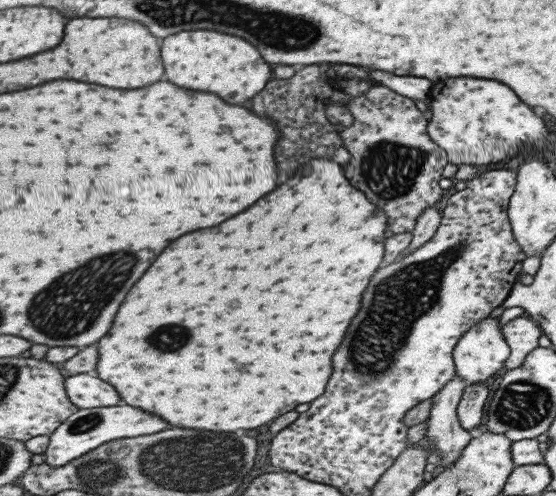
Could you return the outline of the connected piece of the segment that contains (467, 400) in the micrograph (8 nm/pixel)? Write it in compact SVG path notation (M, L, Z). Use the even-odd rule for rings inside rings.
M473 383L464 389L456 409L460 426L463 429L471 431L481 423L483 407L485 407L485 401L489 399L488 395L489 390L483 383Z

